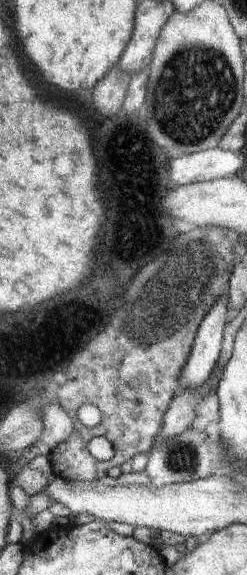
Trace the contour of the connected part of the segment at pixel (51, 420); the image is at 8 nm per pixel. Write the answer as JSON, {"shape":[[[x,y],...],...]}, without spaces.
{"shape":[[[58,403],[44,404],[40,408],[43,431],[33,446],[48,456],[60,443],[69,439],[73,433],[73,422]]]}

